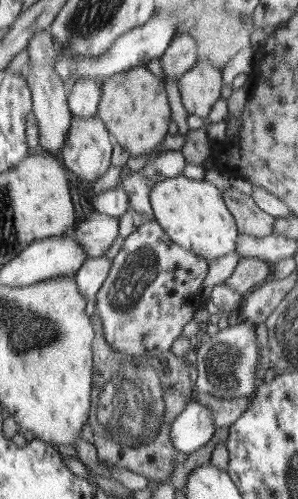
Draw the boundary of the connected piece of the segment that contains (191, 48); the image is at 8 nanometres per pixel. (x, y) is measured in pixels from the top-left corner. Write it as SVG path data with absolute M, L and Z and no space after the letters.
M179 33L161 56L164 79L180 79L197 61L197 42L189 33Z

